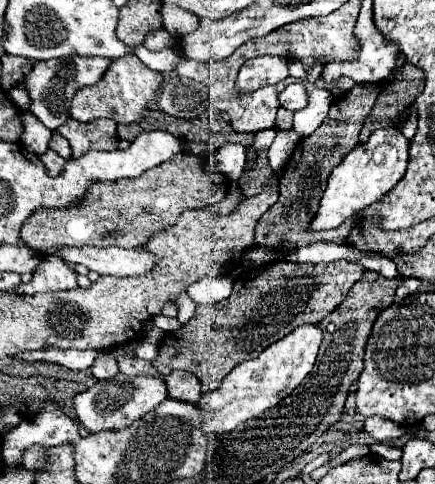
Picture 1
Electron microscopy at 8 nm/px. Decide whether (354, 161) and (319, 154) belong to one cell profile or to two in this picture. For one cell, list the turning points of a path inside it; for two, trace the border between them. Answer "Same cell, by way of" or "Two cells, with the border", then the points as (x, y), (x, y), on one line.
Two cells, with the border (317, 210), (319, 202), (328, 186), (331, 172), (360, 143)

